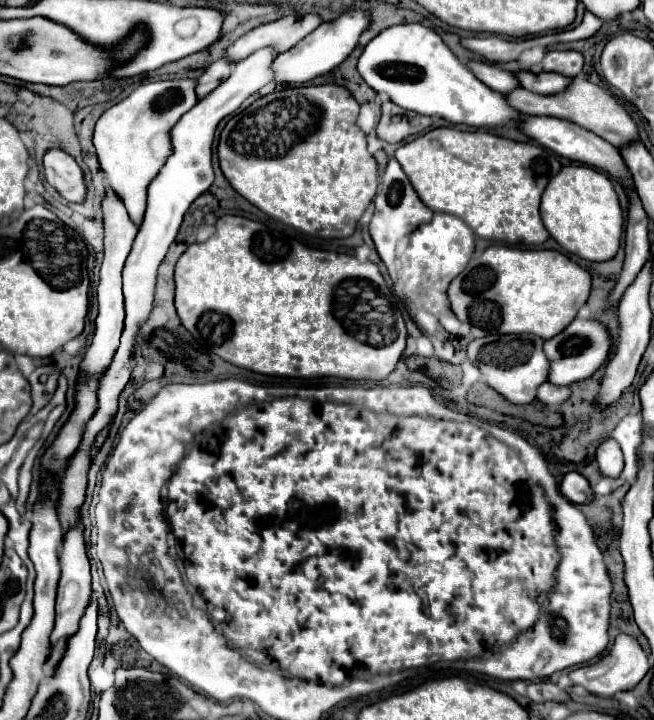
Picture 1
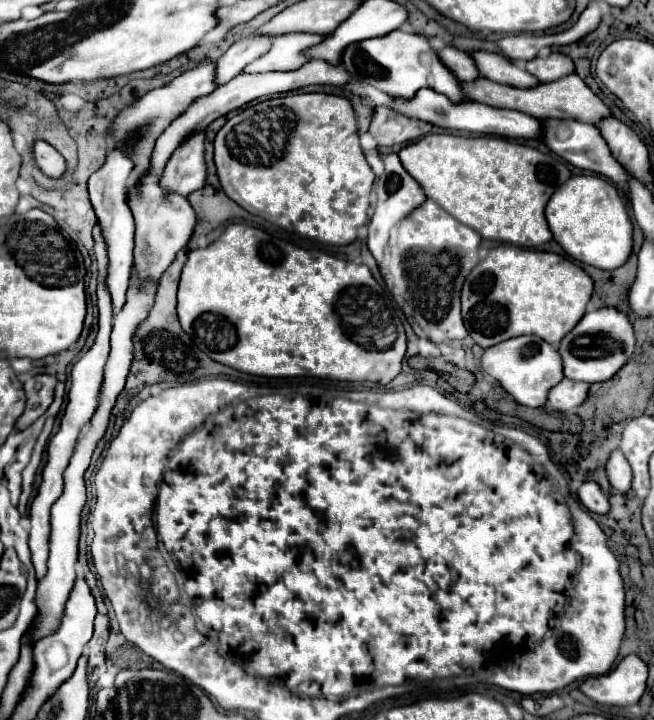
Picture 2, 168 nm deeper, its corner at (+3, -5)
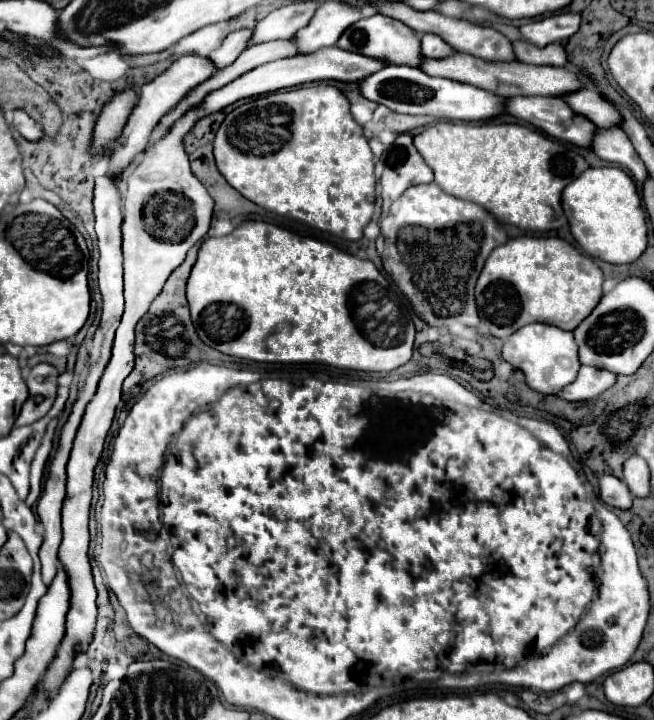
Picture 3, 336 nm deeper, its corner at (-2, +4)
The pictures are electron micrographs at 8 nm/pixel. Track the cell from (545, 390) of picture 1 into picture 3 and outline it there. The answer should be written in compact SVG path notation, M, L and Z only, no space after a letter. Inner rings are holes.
M581 366L575 382L565 386L559 396L569 402L581 402L581 400L593 400L601 396L607 388L611 388L617 380L617 374L595 368L595 366Z

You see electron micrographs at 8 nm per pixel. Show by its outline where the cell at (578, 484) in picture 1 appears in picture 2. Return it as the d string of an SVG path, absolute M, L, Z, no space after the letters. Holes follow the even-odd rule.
M584 481L584 483L578 487L576 495L578 495L580 503L582 503L588 511L592 511L592 513L604 515L604 513L608 513L608 509L610 509L610 503L608 503L606 495L602 493L600 485L594 483L594 481Z

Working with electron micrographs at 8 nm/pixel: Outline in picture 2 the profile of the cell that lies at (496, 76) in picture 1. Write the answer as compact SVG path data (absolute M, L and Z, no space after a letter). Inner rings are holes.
M444 47L442 51L438 51L442 63L452 69L452 73L464 81L464 83L474 83L476 79L480 79L480 73L478 73L478 67L474 65L474 59L470 53L466 51L460 51L460 49L454 49L454 47Z

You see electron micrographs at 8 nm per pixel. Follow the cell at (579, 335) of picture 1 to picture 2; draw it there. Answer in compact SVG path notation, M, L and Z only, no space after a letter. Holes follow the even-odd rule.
M604 307L592 313L586 313L580 323L560 341L558 353L564 365L564 377L574 381L584 379L610 379L632 355L636 337L632 325L624 313L614 307Z

